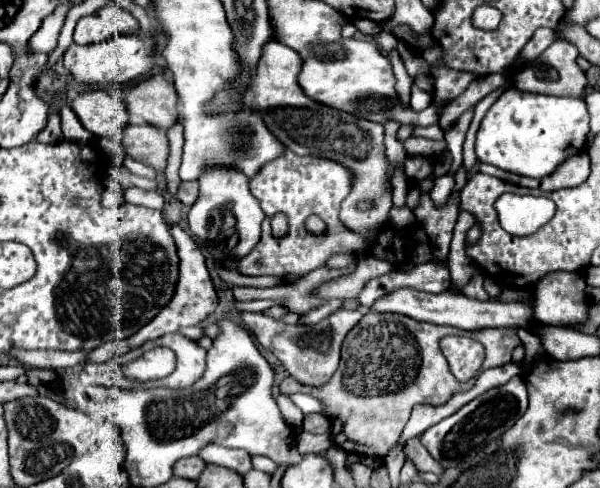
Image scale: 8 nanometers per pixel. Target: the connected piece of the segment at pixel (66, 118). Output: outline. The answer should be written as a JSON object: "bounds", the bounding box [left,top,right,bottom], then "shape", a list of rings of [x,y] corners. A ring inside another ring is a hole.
{"bounds":[58,109,92,143],"shape":[[[60,109],[58,115],[60,115],[60,125],[62,125],[62,133],[64,133],[64,139],[66,141],[72,141],[72,143],[88,143],[92,139],[92,133],[88,133],[80,125],[78,117],[70,109]]]}

